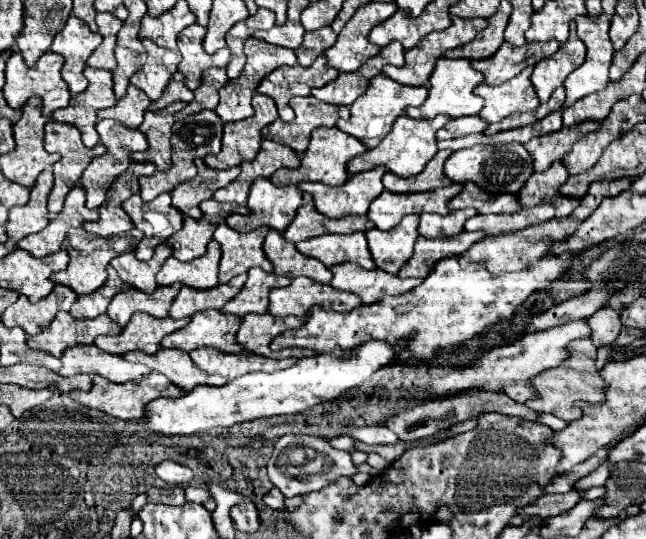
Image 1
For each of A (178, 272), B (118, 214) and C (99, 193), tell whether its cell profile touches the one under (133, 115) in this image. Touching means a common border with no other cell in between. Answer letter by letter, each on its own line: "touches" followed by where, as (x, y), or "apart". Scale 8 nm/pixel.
A: apart
B: apart
C: touches (119, 122)

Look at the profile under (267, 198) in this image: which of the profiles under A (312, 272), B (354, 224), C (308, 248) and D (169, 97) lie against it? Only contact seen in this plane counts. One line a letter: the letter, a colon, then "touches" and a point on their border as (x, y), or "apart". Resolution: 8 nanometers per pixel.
A: touches (275, 230)
B: touches (295, 215)
C: apart
D: apart

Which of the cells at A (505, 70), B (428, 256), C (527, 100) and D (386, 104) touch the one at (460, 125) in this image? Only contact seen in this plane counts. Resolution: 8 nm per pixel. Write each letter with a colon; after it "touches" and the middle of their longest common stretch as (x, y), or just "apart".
A: apart
B: apart
C: touches (482, 119)
D: apart

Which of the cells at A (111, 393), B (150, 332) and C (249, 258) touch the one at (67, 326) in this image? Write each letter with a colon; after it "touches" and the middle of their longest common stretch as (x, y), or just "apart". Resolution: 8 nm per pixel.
A: apart
B: touches (106, 335)
C: apart

